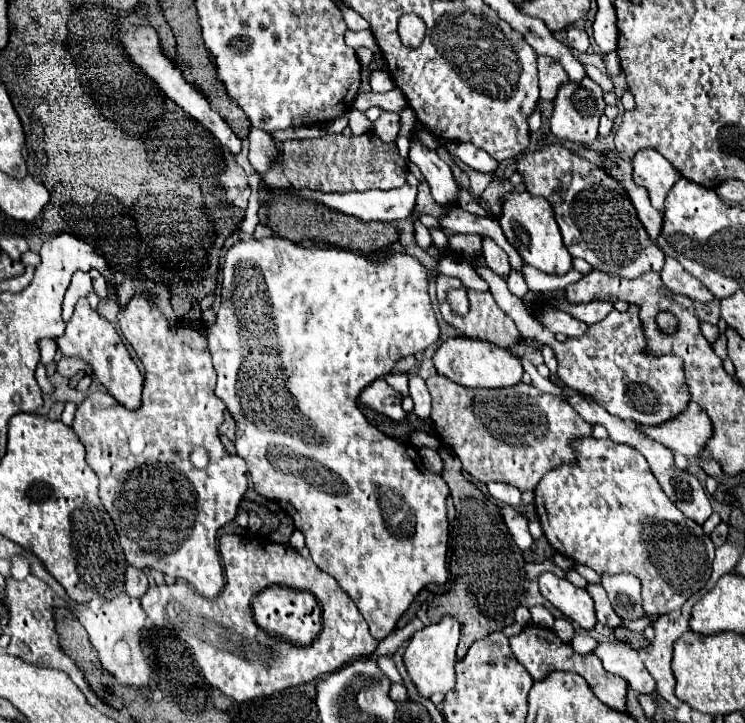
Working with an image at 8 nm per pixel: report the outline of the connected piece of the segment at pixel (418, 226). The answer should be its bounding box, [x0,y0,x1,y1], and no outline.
[415,222,433,248]

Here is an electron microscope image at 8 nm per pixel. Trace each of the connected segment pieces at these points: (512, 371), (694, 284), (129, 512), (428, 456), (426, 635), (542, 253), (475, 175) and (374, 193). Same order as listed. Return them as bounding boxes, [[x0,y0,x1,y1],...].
[[433,338,523,388],[661,256,715,302],[71,294,247,598],[421,448,443,474],[403,618,459,698],[499,192,571,274],[452,157,493,196],[295,186,417,222]]

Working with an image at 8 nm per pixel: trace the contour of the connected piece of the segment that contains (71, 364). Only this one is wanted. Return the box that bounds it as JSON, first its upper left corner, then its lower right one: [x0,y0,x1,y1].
[57,358,92,378]

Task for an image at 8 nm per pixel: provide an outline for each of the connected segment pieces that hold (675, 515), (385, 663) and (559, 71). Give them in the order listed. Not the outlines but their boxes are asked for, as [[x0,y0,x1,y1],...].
[[535,438,715,614],[377,656,401,682],[539,56,567,102]]

